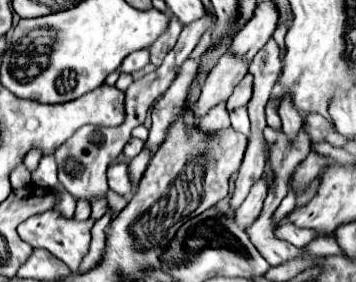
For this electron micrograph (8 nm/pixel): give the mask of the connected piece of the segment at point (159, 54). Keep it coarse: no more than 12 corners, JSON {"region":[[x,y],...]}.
{"region":[[172,16],[168,30],[150,46],[150,62],[160,66],[174,48],[180,20]]}

